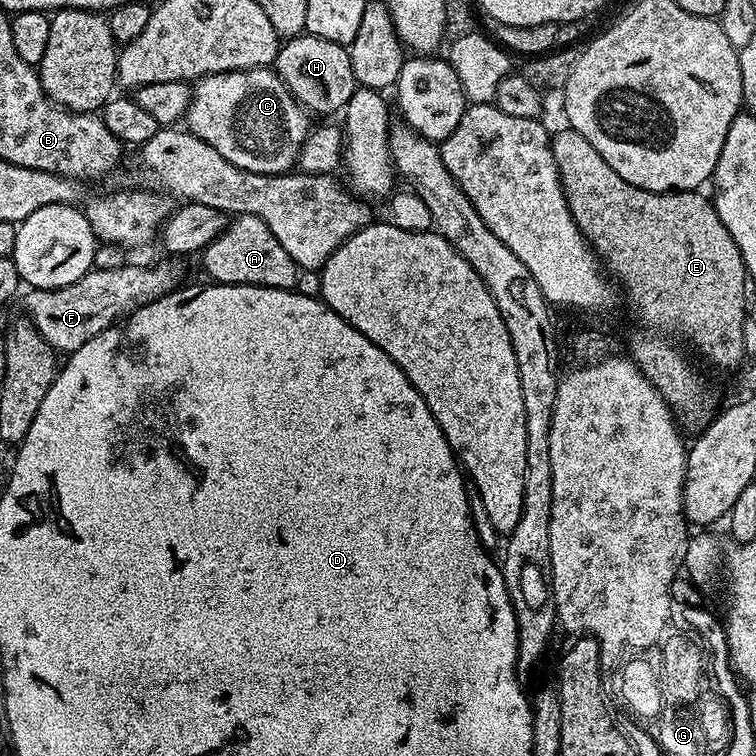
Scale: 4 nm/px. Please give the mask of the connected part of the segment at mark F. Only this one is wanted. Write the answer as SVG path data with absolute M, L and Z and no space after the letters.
M164 258L161 264L152 264L147 268L144 264L128 264L125 268L100 268L93 267L91 272L78 278L78 282L70 282L70 286L61 288L34 288L23 293L24 308L27 319L32 321L38 334L50 342L57 353L71 354L77 352L90 338L102 334L102 330L113 327L117 322L123 321L125 317L141 308L143 304L154 302L166 294L175 292L177 288L185 283L184 264L180 258Z

